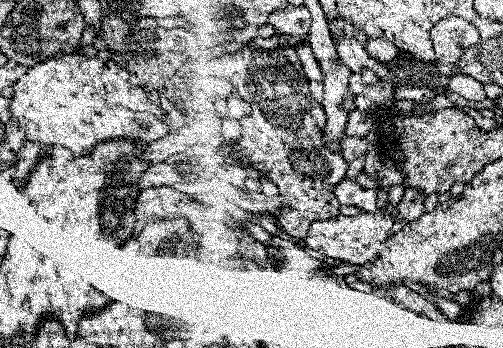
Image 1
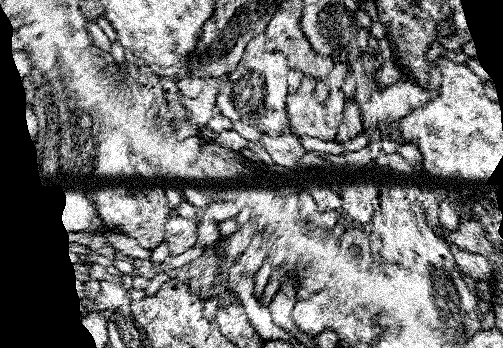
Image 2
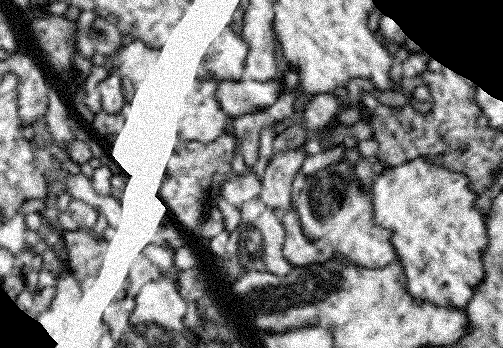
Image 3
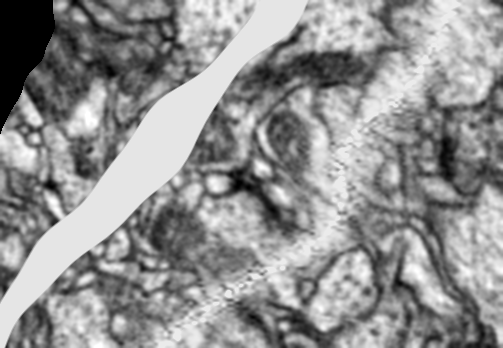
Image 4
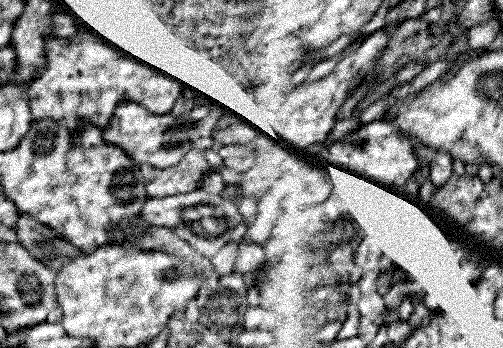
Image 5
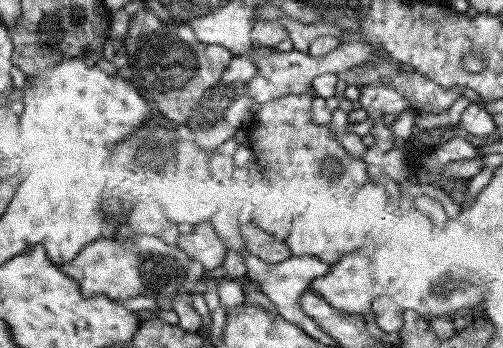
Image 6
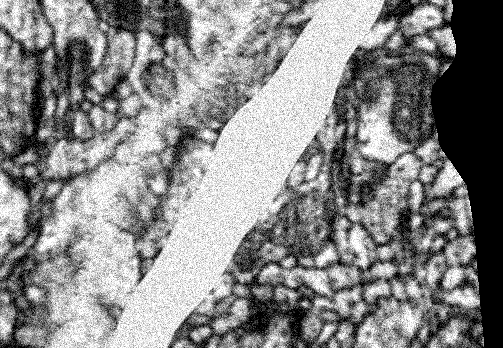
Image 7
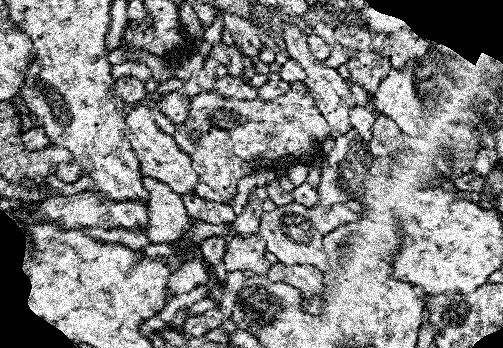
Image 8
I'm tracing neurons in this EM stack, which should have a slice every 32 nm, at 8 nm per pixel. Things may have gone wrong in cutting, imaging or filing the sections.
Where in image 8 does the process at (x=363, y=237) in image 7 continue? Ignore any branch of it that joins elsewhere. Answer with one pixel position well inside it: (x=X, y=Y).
(x=320, y=52)

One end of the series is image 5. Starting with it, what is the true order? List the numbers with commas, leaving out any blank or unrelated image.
5, 7, 1, 4, 2, 3, 8, 6

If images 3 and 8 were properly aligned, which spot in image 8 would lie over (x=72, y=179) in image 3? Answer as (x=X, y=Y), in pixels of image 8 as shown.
(x=290, y=43)

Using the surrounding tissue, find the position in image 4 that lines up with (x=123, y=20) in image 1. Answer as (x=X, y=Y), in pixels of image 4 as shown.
(x=119, y=58)

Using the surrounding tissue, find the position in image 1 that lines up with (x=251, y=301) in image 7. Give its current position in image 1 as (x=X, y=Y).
(x=364, y=159)

